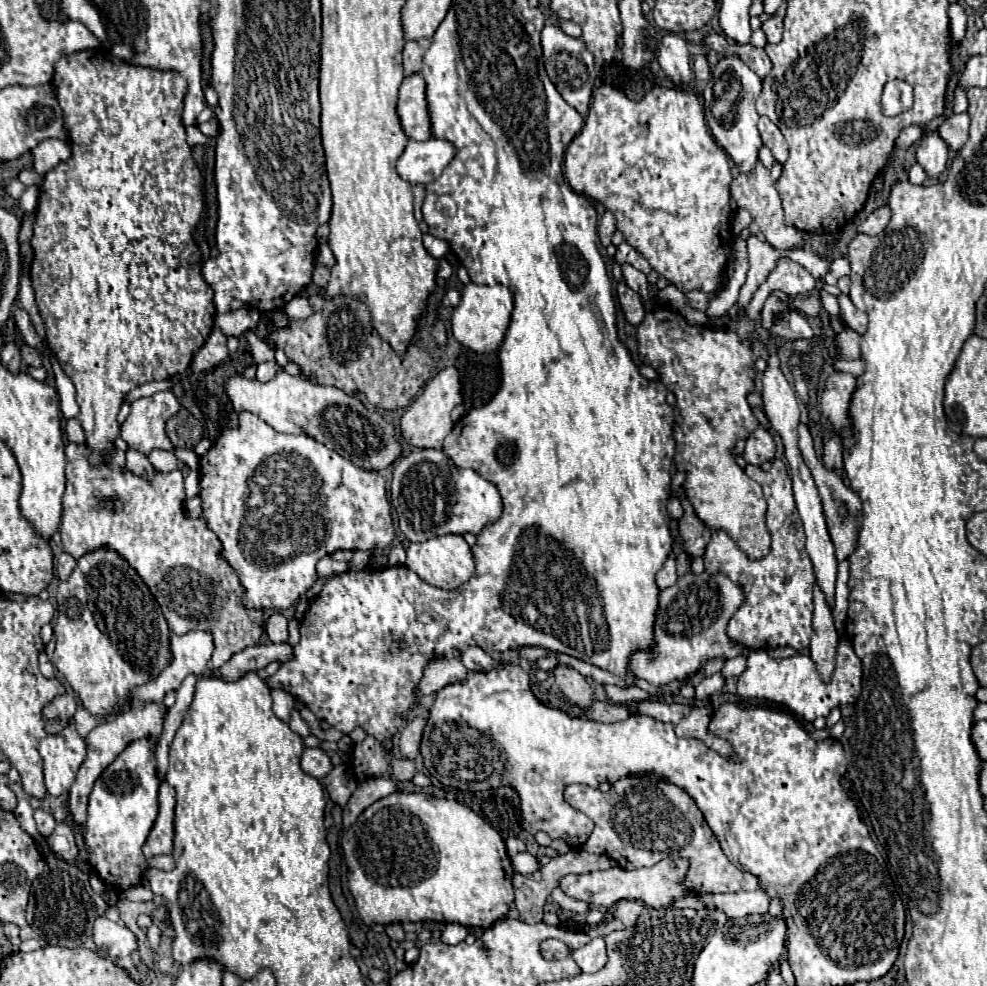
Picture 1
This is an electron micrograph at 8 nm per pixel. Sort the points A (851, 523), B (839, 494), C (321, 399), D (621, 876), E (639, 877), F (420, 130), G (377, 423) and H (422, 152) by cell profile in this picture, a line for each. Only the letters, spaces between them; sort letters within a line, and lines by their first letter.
A B
C G
D E
F
H

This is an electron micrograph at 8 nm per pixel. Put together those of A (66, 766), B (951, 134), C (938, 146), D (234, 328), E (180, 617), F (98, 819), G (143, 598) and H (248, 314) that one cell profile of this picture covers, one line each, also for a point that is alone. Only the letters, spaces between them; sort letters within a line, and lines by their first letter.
A
B
C
D H
E
F
G

